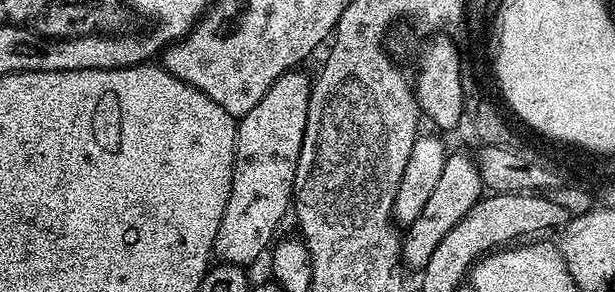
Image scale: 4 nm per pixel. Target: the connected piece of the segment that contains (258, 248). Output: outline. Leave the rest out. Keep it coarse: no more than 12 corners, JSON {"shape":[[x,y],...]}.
{"shape":[[310,78],[237,122],[213,257],[249,267],[291,209]]}

